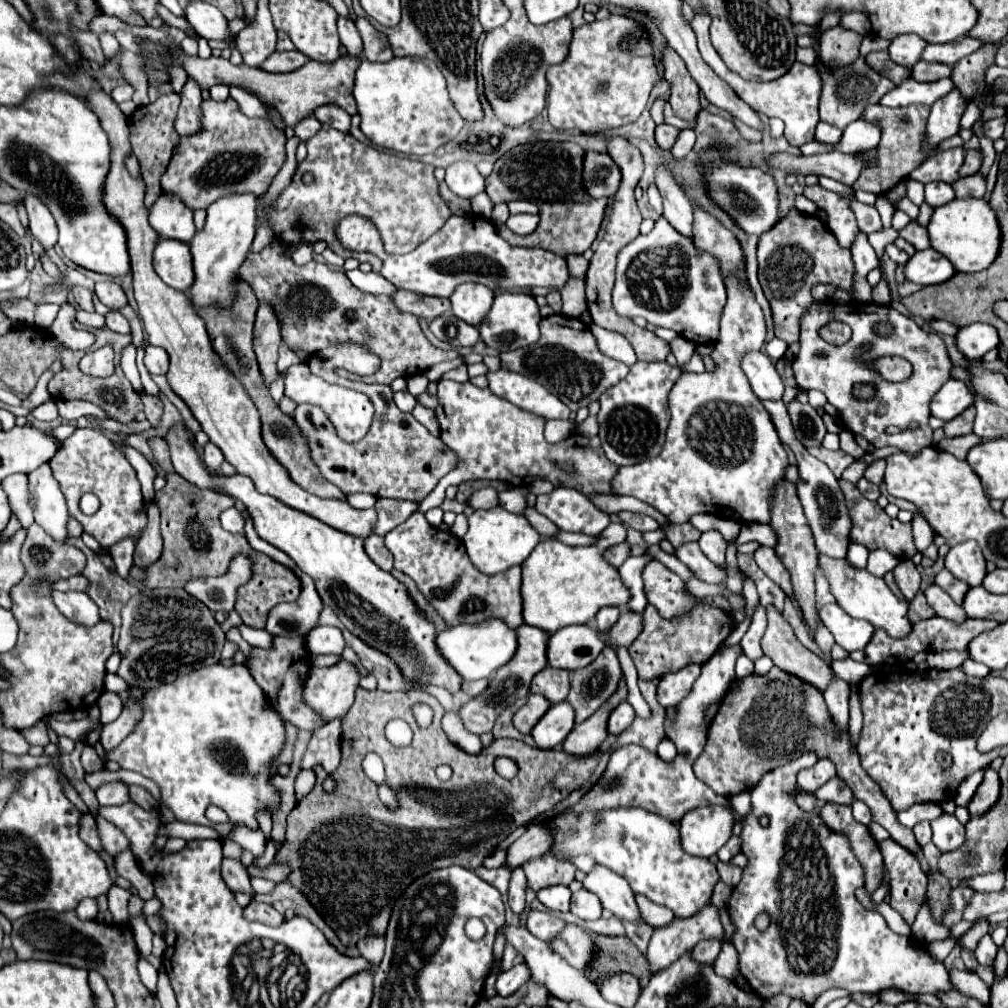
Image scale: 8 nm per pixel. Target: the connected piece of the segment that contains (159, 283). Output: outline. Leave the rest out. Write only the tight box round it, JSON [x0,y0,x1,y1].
[51,35,377,539]

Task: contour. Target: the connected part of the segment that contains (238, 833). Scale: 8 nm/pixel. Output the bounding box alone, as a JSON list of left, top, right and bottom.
[227,827,265,859]

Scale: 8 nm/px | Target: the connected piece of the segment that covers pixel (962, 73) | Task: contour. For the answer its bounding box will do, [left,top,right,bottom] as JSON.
[951,45,999,99]

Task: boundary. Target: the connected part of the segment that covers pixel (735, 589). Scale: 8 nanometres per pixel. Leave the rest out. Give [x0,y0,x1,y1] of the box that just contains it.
[727,539,743,593]

